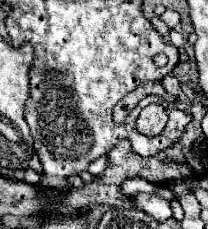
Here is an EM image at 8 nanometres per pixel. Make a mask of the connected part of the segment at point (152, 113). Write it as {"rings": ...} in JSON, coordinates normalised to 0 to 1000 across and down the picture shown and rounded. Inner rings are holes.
{"rings":[[[731,450],[731,459],[712,459],[712,467],[683,476],[683,493],[673,493],[663,528],[654,528],[654,555],[692,590],[740,598],[740,590],[769,590],[779,581],[798,528],[808,528],[808,502],[798,502],[788,467],[769,467],[760,450]]]}

